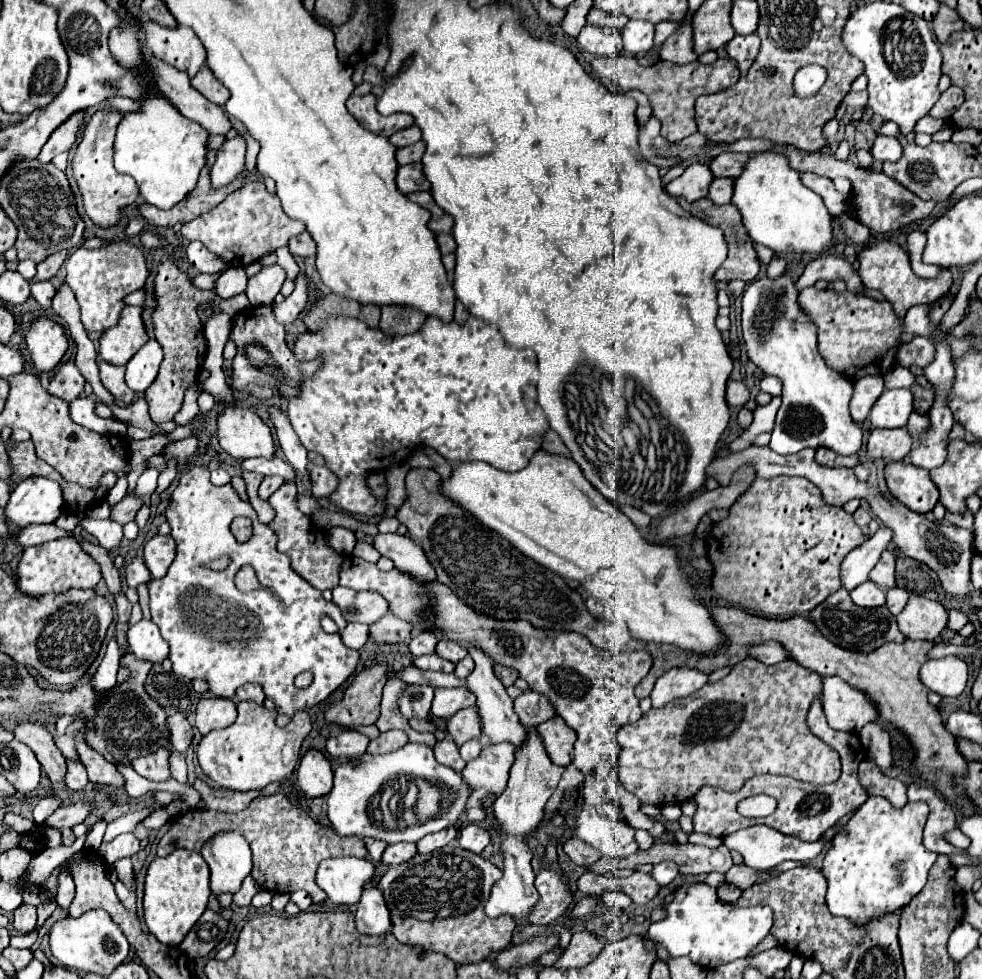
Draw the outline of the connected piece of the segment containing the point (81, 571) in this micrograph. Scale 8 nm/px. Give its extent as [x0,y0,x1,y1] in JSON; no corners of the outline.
[17,538,103,600]

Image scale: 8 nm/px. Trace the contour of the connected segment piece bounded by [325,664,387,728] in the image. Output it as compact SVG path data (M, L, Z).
M375 664L373 668L365 668L363 672L355 674L351 686L343 694L343 700L331 706L325 712L325 718L329 722L343 724L349 728L361 724L365 726L375 724L379 716L379 702L385 682L387 682L385 664Z

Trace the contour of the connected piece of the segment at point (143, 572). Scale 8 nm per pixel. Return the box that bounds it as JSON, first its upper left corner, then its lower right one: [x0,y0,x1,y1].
[125,556,151,588]

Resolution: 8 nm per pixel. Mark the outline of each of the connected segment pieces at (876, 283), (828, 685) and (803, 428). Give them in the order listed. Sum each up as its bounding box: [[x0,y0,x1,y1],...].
[[859,242,951,318],[823,678,877,734],[743,274,861,456]]

